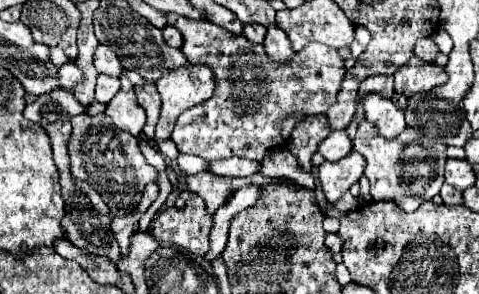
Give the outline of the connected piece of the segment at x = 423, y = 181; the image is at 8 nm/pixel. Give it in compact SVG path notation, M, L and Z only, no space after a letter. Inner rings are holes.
M362 122L358 126L356 138L354 138L354 150L360 152L366 158L366 178L370 180L370 194L374 202L386 200L396 202L404 212L414 212L418 206L426 200L432 200L440 192L440 186L444 184L444 164L446 164L446 152L444 144L432 138L426 138L418 130L404 130L396 140L384 140L378 136L376 128L370 122ZM414 154L438 154L438 158L416 158Z

